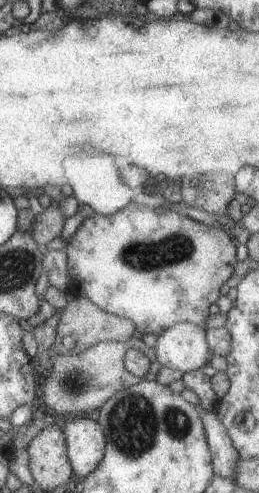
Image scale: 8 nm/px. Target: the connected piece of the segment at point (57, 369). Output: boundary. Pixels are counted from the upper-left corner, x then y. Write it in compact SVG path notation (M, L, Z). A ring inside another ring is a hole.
M135 335L126 342L99 342L75 355L61 355L55 351L51 351L51 354L51 371L47 373L41 387L44 404L51 415L68 413L76 417L87 411L99 409L116 391L129 387L142 379L155 380L156 373L162 367L157 361L154 349L146 346L141 337ZM131 348L139 350L150 361L150 367L142 378L134 376L124 368L125 352Z

